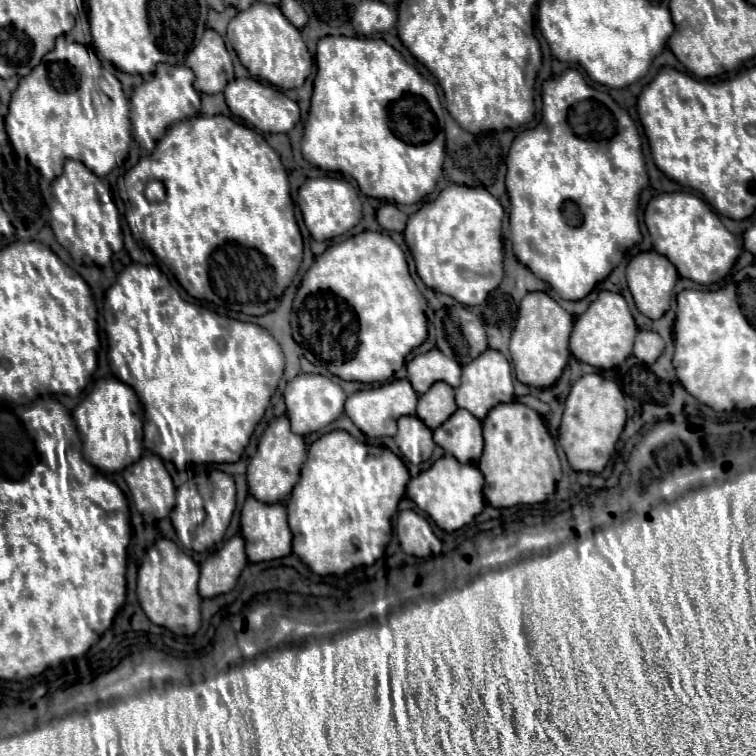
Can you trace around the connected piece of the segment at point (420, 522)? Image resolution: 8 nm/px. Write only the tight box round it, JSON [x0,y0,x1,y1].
[396,511,442,557]

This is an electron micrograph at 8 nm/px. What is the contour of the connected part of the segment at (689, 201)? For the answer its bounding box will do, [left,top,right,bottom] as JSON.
[644,191,740,285]

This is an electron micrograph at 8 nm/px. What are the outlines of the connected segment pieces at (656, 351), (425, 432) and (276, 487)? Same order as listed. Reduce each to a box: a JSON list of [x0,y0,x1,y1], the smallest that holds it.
[[634,331,664,363],[394,415,434,465],[246,415,306,503]]

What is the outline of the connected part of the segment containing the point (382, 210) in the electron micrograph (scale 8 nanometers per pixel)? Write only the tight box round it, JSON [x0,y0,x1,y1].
[376,203,408,231]

